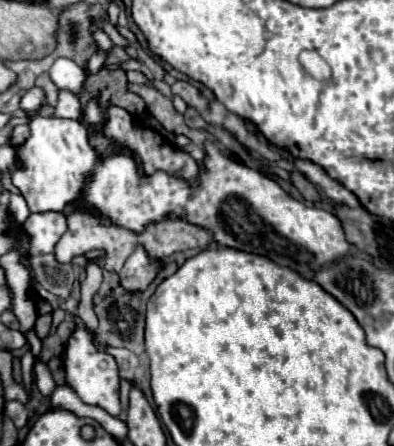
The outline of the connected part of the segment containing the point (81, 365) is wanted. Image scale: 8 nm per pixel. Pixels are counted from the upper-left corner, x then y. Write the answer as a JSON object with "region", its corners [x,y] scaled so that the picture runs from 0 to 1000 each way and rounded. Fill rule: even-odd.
{"region":[[[203,726],[188,749],[173,762],[168,789],[162,789],[162,830],[168,830],[168,861],[203,888],[203,897],[213,906],[234,906],[234,910],[254,910],[264,915],[274,928],[284,933],[305,933],[305,888],[299,888],[299,825],[294,812],[279,794],[254,789],[239,767],[234,767],[234,749]]]}

